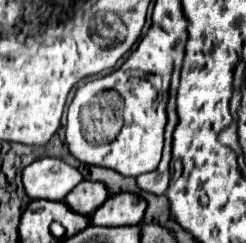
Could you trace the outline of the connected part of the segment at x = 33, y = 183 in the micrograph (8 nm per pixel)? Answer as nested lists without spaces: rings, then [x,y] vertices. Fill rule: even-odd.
[[[54,157],[36,159],[22,171],[22,185],[30,199],[64,201],[64,195],[80,181],[84,181],[84,177],[78,169]]]

